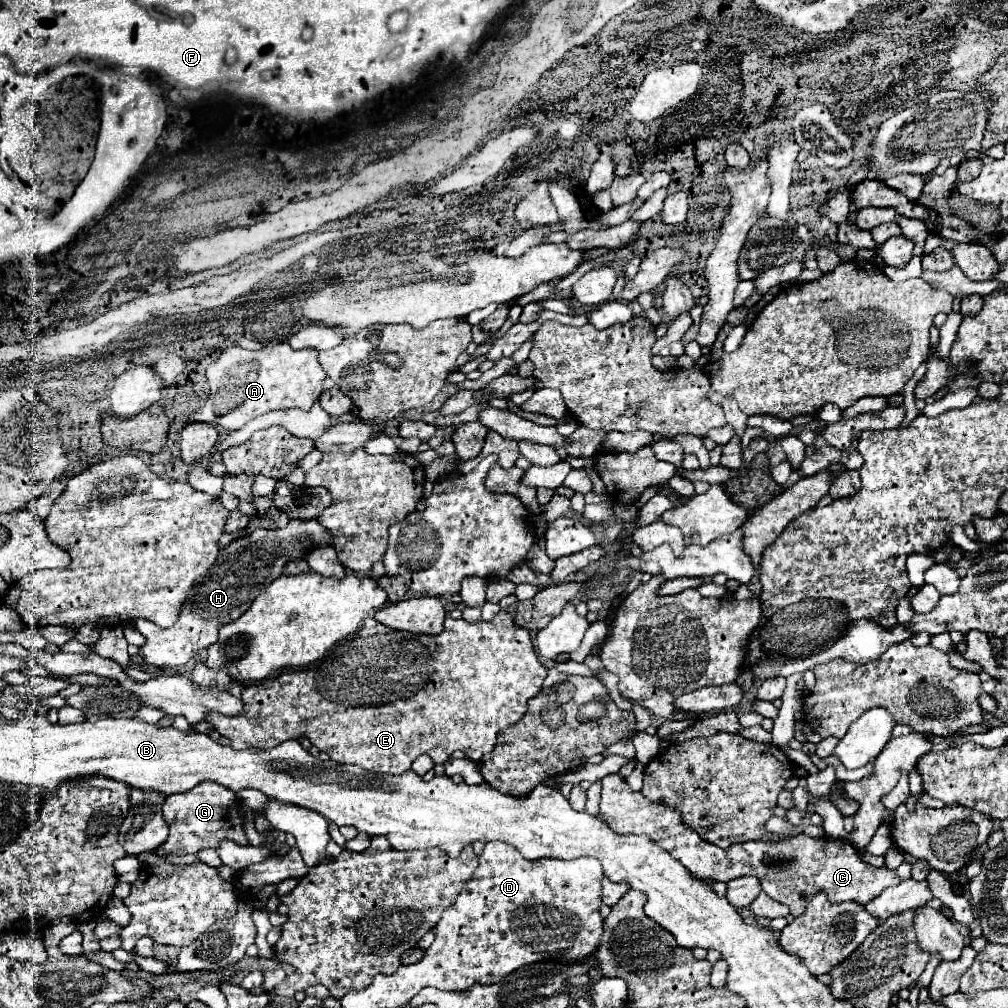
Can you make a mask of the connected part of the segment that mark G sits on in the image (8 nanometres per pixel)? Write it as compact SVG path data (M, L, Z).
M200 783L184 795L168 795L162 807L164 819L168 821L168 839L154 852L159 856L193 854L208 847L218 849L224 839L230 839L238 845L250 845L237 805L236 793L220 787L218 783Z

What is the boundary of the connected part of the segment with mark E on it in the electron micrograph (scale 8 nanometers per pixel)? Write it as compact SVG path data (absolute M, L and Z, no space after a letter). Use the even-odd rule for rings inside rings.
M500 611L492 621L476 621L476 623L468 623L464 619L452 619L452 617L446 617L446 629L438 635L416 635L416 633L406 633L406 631L396 631L396 629L390 629L382 623L378 623L376 619L368 617L360 631L356 631L356 643L352 643L352 647L356 647L356 651L360 651L360 659L356 659L356 663L348 663L348 667L340 667L340 671L336 671L336 675L332 675L332 653L328 653L324 659L316 661L312 667L306 667L306 669L290 669L290 671L284 671L276 677L270 677L270 679L264 679L264 683L250 683L250 685L244 685L242 689L242 695L240 699L244 701L244 709L242 713L238 715L216 715L216 713L210 713L206 715L206 721L222 735L230 741L230 745L236 749L236 751L242 751L242 749L248 749L248 747L256 747L256 749L268 749L268 747L276 747L288 739L300 739L300 737L306 737L310 739L310 743L314 747L318 747L322 753L328 753L332 761L336 763L352 763L352 765L360 765L360 767L366 767L368 771L374 771L374 773L390 773L390 775L400 775L404 771L410 769L410 765L414 763L414 759L422 753L430 755L434 763L446 763L446 759L454 753L454 751L464 751L466 757L470 761L478 761L482 755L486 755L488 751L494 749L496 745L496 735L498 731L510 727L512 723L518 723L524 713L526 713L526 703L528 699L536 697L538 691L542 689L542 681L544 677L548 675L548 669L540 663L536 651L534 651L534 645L532 645L532 639L530 639L530 633L522 627L516 627L514 625L514 619L506 613L506 611ZM352 691L360 691L360 695L368 695L368 691L404 691L404 695L400 695L400 699L396 699L396 703L376 703L376 707L352 707L352 703L336 703L336 699L328 699L328 695L352 695Z

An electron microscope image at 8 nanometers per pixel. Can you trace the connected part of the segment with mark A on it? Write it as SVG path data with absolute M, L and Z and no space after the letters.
M288 343L246 351L228 347L208 367L208 401L204 409L191 413L187 422L216 423L226 431L236 431L250 419L276 409L310 409L322 393L326 371L318 363L316 349L294 351Z

